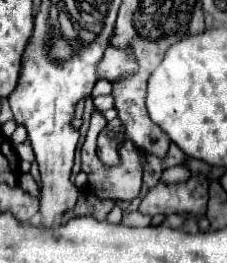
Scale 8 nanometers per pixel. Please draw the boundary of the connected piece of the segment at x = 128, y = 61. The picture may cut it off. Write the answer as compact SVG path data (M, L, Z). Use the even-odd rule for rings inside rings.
M109 46L105 50L105 56L101 60L101 66L97 66L99 78L107 78L107 80L117 80L123 74L131 74L137 68L133 54L127 54L123 50L117 50L113 46Z

